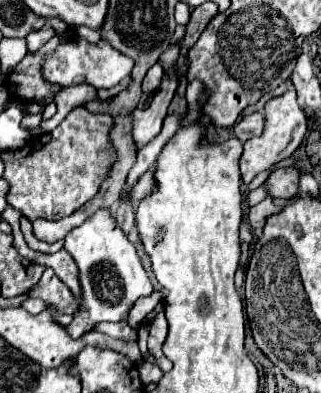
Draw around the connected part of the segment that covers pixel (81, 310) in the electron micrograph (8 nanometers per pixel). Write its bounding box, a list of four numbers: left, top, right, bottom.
[65,208,153,338]

